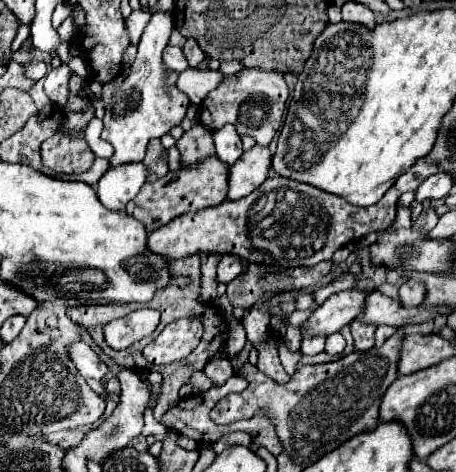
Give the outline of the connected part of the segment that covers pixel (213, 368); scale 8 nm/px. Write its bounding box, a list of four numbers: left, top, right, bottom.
[204,358,232,384]

